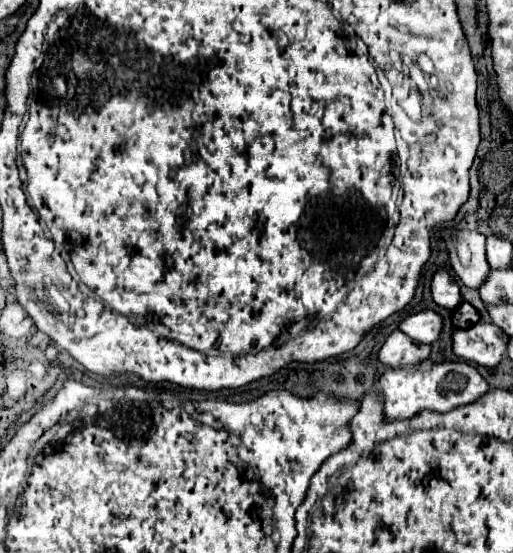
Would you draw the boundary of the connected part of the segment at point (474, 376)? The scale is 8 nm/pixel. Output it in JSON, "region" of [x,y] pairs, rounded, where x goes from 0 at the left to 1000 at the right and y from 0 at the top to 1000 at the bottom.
{"region":[[[854,655],[838,669],[823,665],[756,665],[745,684],[729,694],[729,705],[749,712],[749,749],[752,756],[799,756],[823,741],[877,745],[893,734],[908,734],[940,720],[955,705],[955,694],[936,680],[936,673],[908,655]]]}

